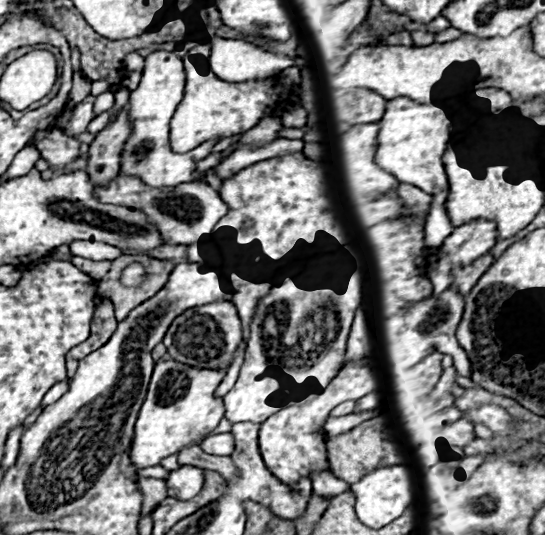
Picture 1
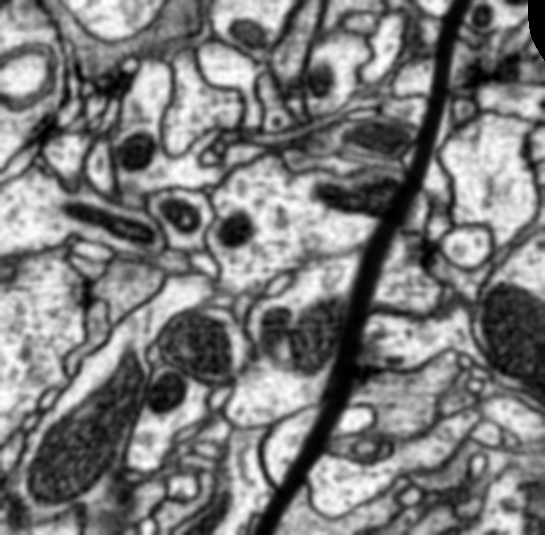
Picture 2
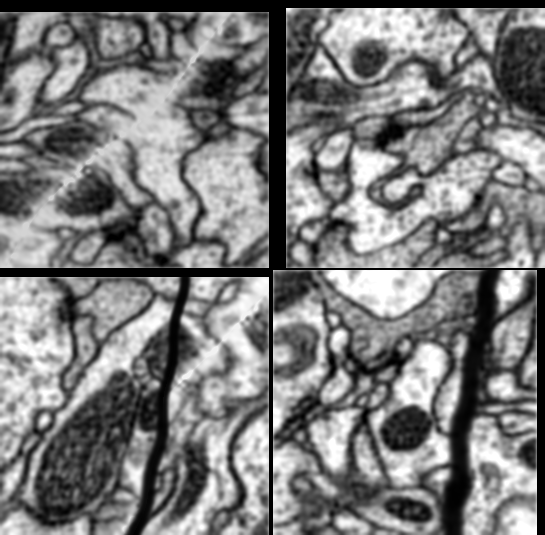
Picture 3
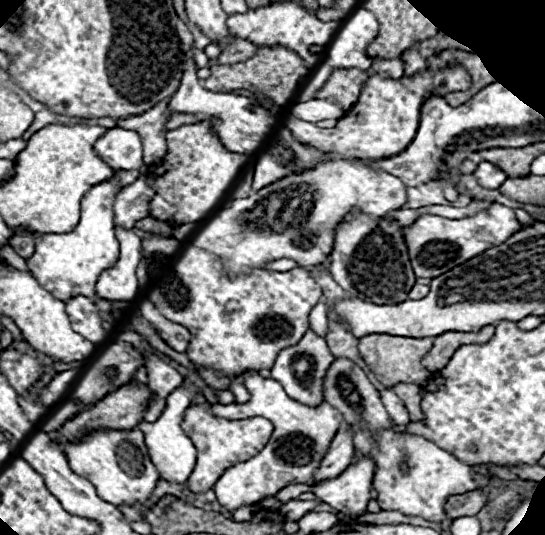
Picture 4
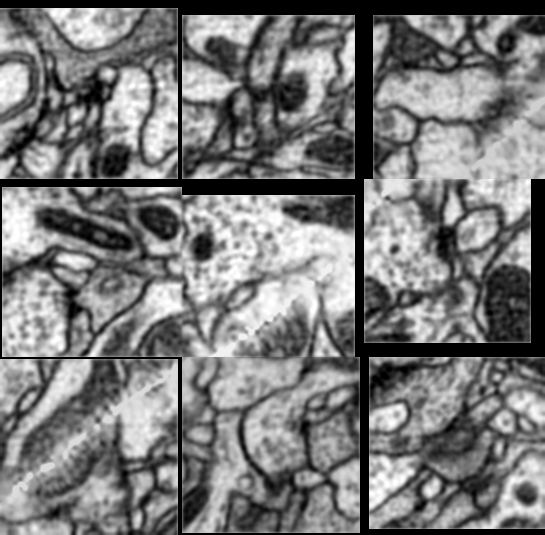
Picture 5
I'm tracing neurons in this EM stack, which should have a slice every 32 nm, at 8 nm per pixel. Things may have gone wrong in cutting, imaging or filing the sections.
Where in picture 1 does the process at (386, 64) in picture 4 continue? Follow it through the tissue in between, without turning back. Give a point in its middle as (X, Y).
(326, 483)

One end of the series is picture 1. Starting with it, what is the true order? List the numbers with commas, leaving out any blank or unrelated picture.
1, 5, 2, 4, 3

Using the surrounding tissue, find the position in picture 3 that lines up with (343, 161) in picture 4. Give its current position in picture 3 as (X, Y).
(263, 395)

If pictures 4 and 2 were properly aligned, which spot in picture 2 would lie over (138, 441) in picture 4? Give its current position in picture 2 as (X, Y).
(254, 53)

